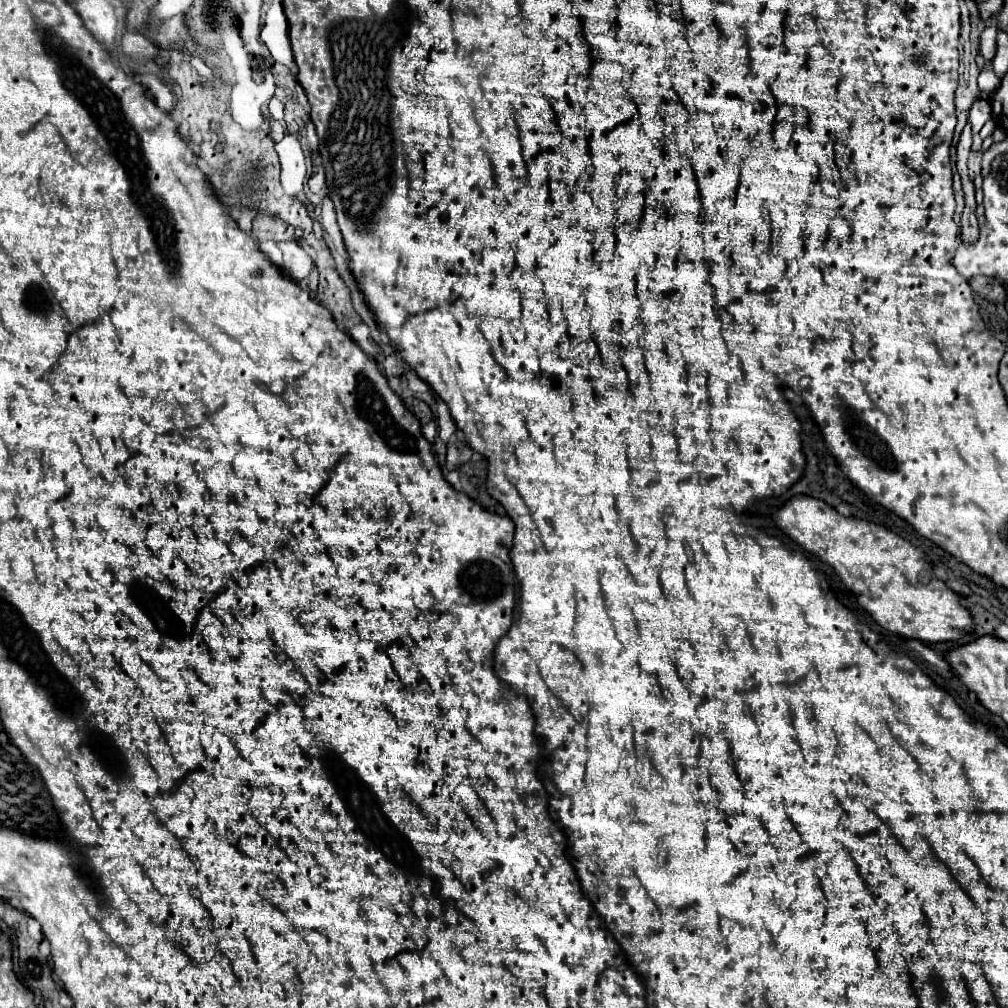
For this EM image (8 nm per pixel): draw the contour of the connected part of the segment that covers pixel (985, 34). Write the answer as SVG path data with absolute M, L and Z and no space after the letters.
M985 27L985 29L981 31L979 51L981 51L981 55L983 55L987 61L991 61L993 55L995 55L995 33L997 33L995 27Z

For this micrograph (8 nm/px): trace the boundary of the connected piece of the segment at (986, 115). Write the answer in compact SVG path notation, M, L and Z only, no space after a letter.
M977 99L971 107L971 125L973 133L979 133L981 127L991 119L991 103L985 99Z

